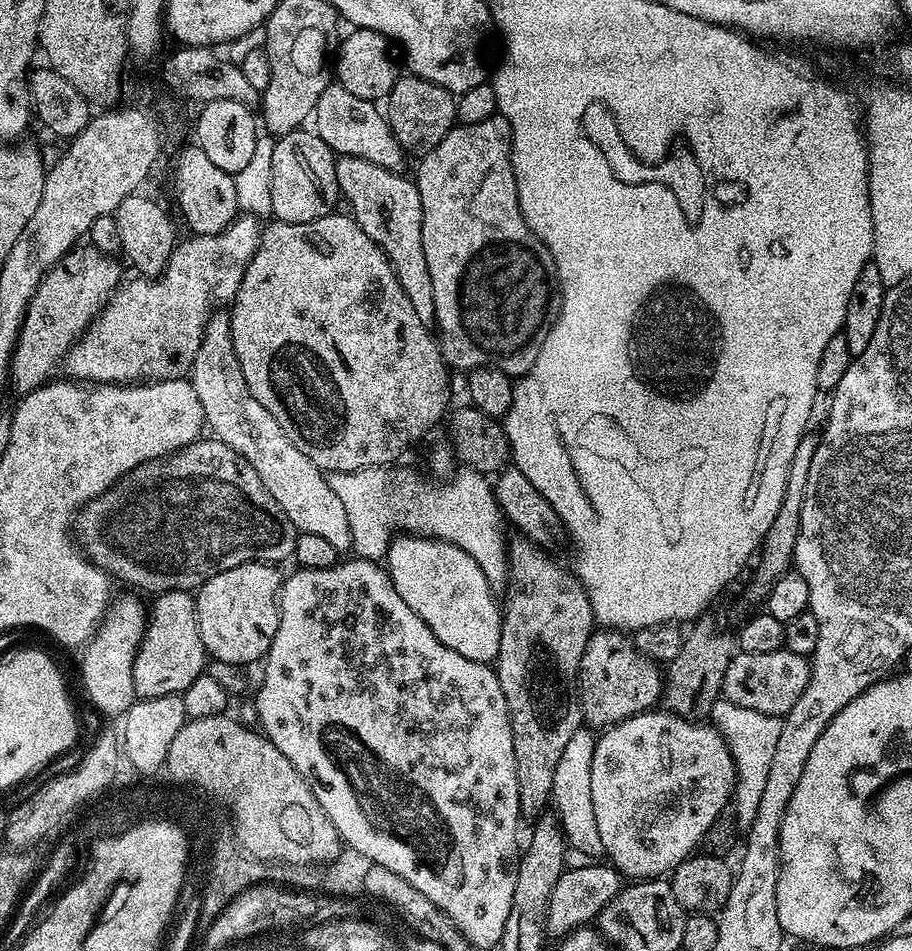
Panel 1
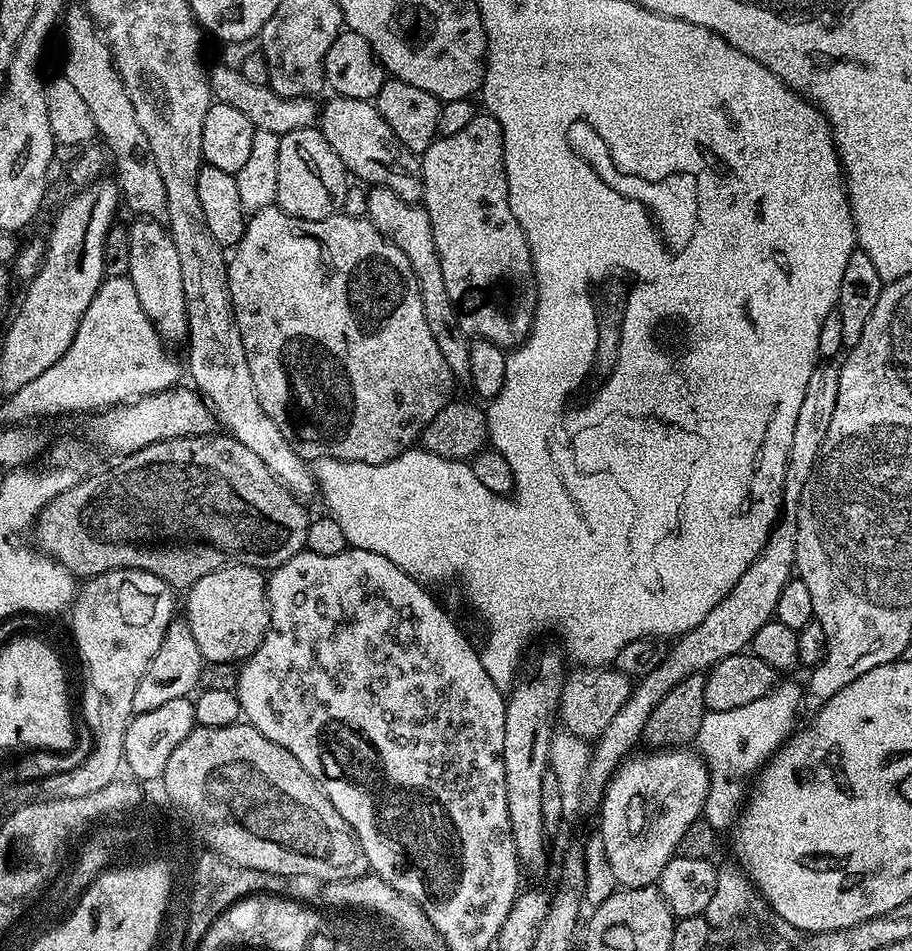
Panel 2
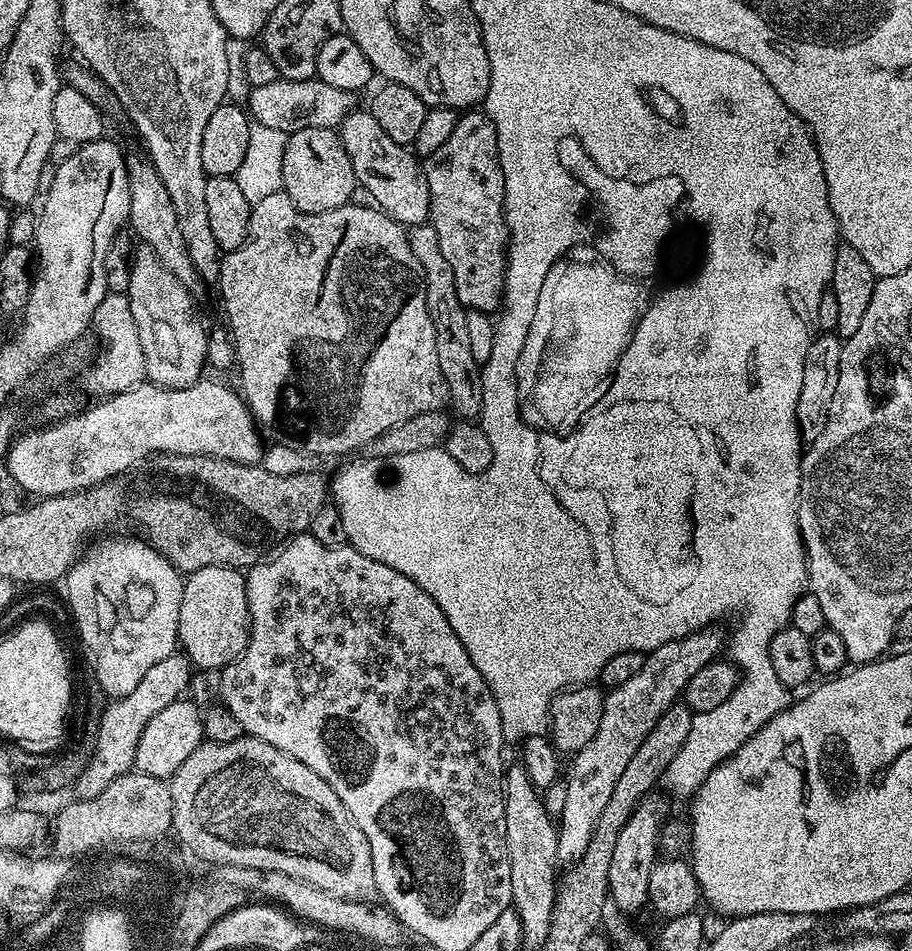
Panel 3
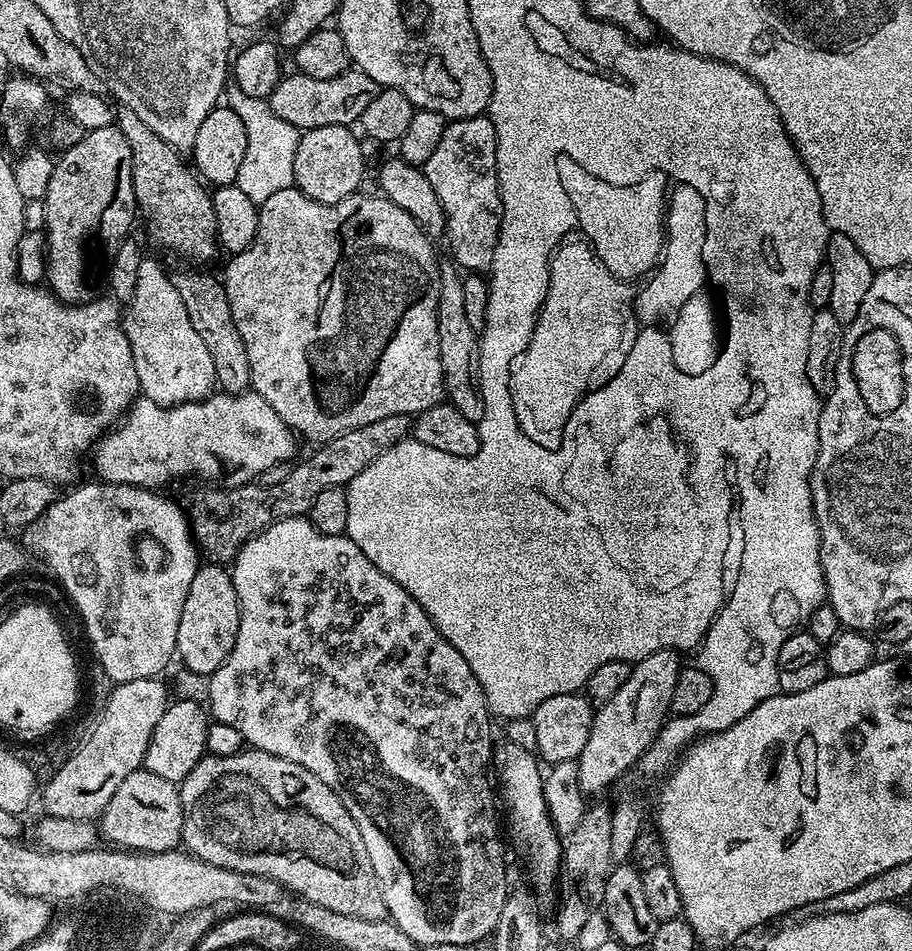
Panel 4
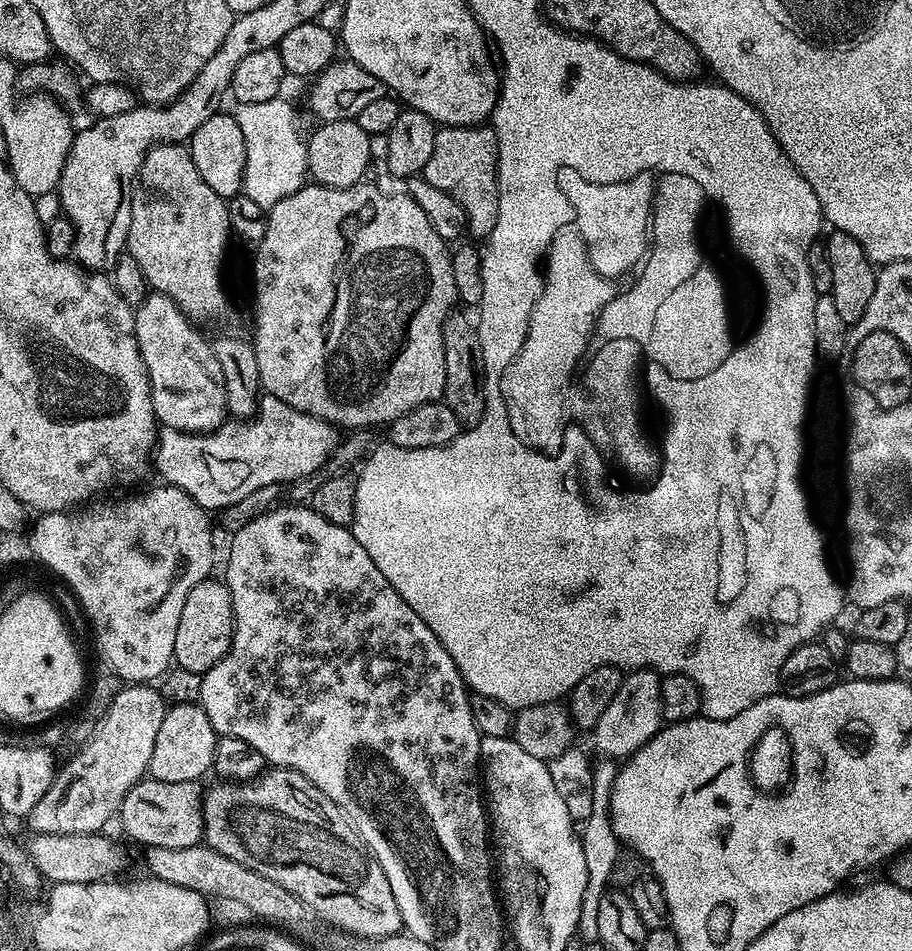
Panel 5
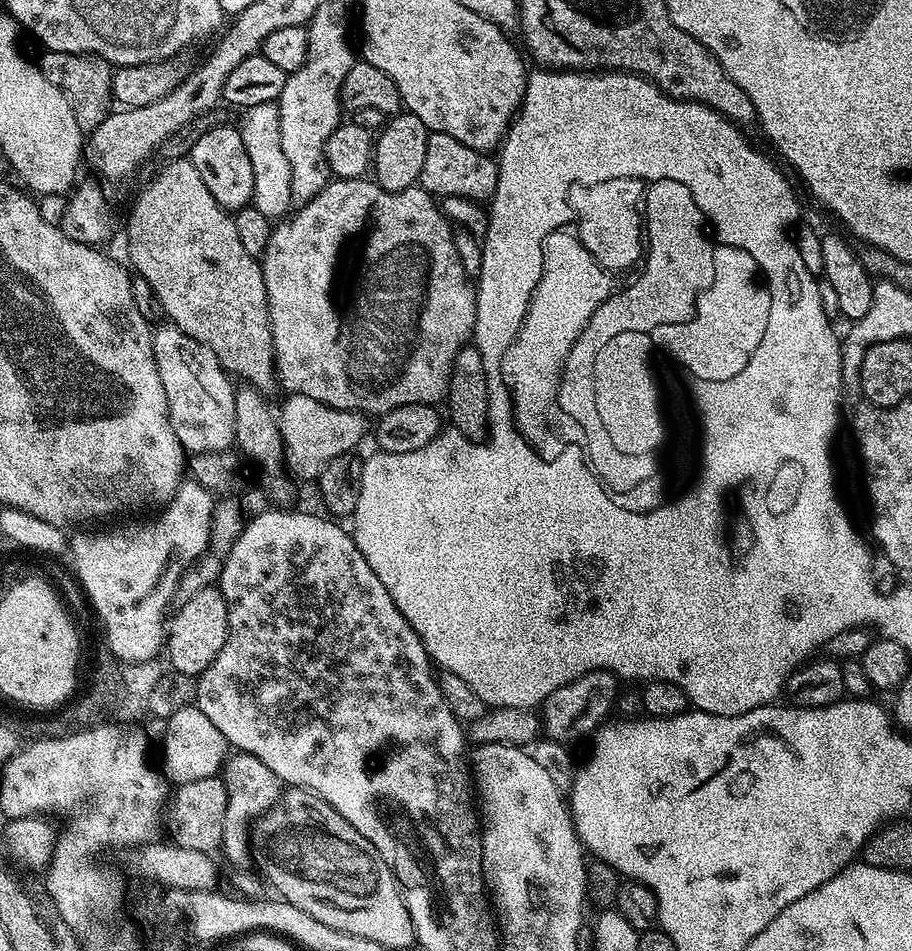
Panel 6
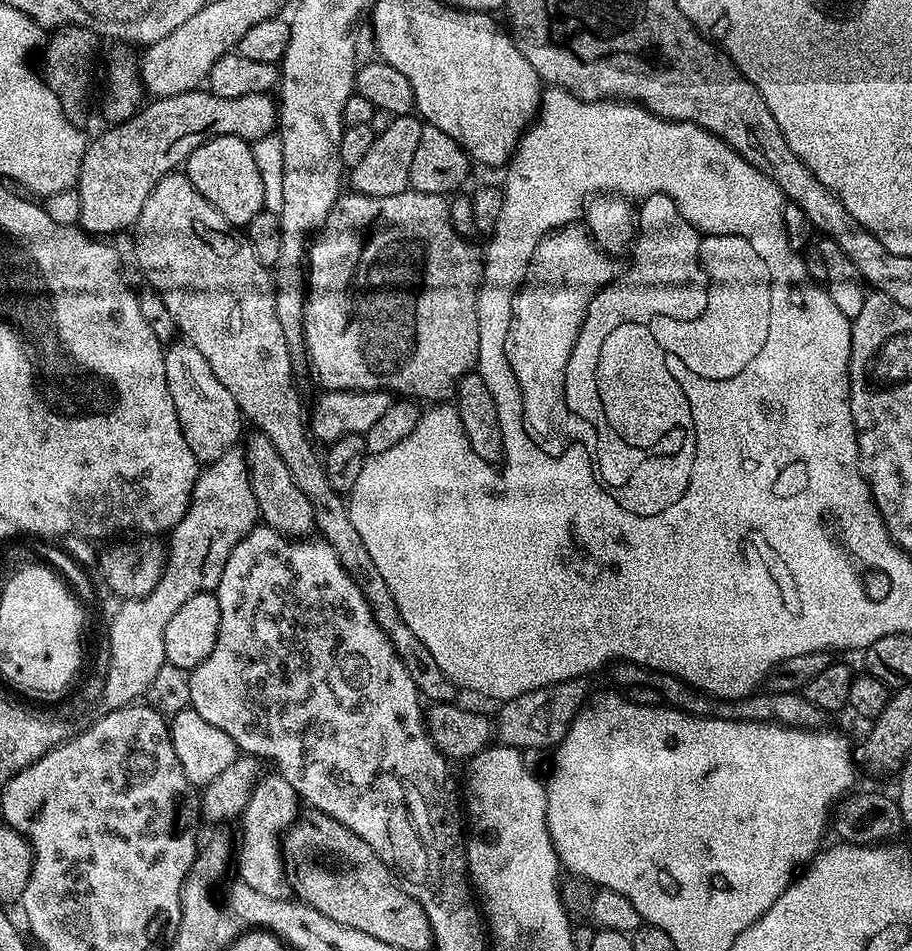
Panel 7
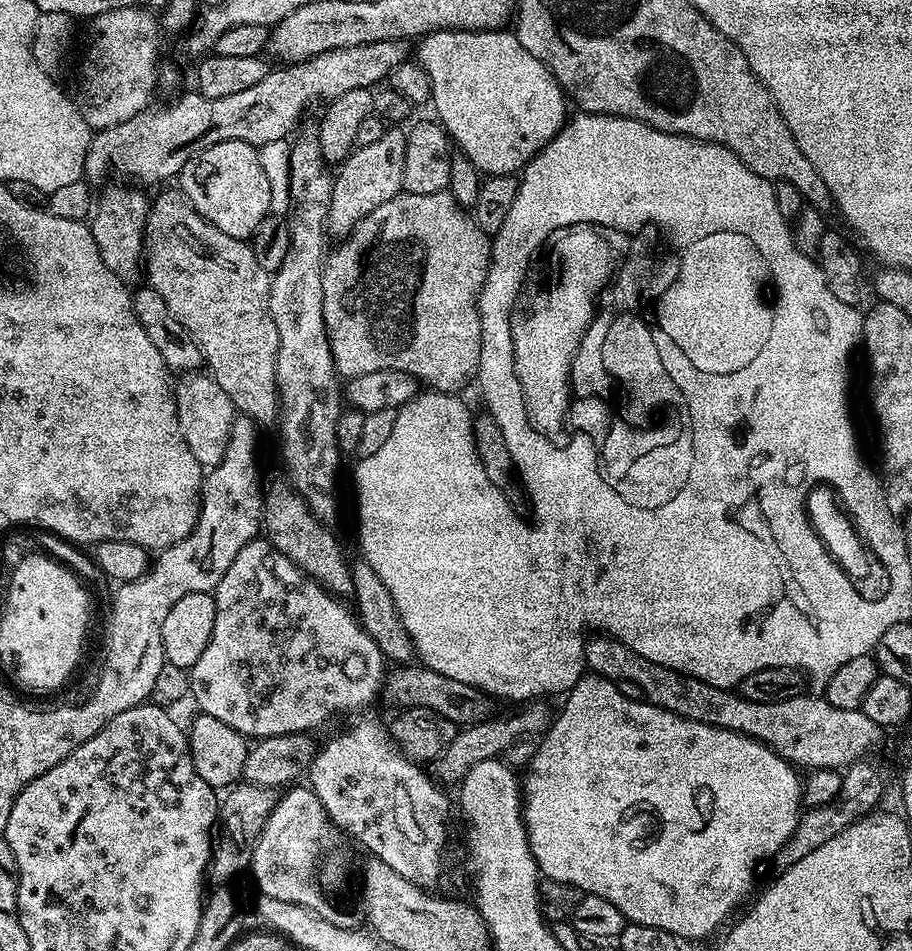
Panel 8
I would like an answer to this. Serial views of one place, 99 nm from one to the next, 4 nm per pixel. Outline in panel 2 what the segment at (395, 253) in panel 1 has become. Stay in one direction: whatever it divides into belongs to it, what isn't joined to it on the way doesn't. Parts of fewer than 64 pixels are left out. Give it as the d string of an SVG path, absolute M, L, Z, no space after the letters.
M375 186L369 187L368 191L368 212L367 219L384 235L387 240L394 242L394 246L398 246L398 250L402 250L402 254L406 254L406 258L410 260L410 266L414 270L414 274L418 278L418 286L422 294L422 306L426 310L426 322L430 326L430 334L434 334L434 342L438 342L438 350L442 350L442 358L446 358L446 366L450 366L453 377L457 381L470 381L470 354L468 353L469 341L458 331L454 323L454 313L452 303L446 294L446 282L442 282L442 264L438 258L438 250L434 246L434 230L430 226L430 214L424 208L423 203L411 204L402 198L398 198L398 194L394 194L394 190L386 190Z

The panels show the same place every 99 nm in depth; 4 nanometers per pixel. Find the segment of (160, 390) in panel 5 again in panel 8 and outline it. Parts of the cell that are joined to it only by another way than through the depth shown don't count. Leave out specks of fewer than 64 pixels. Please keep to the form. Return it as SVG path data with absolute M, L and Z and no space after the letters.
M199 371L181 375L175 381L174 391L178 426L182 426L182 438L186 438L186 446L190 446L190 454L198 458L200 467L207 470L222 462L222 454L226 454L226 442L230 442L230 430L238 413L226 390L222 390L217 381L213 380L211 375L200 375Z

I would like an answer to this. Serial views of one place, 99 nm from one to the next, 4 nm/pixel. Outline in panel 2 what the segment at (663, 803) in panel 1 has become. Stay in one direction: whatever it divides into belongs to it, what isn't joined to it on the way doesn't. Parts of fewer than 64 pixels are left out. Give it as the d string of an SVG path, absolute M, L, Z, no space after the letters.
M681 746L678 748L652 750L647 754L649 756L636 756L637 754L632 754L629 755L627 760L623 760L616 767L616 773L612 775L610 782L604 788L603 796L599 797L598 800L598 804L600 804L600 828L598 828L598 835L602 838L602 843L606 848L606 857L610 860L611 869L614 870L614 878L621 889L646 887L648 885L655 885L659 881L662 870L666 870L666 862L670 862L673 856L677 855L679 843L682 841L683 835L686 834L686 830L690 829L690 824L701 819L704 803L708 797L708 769L705 768L703 760L700 759L695 751Z

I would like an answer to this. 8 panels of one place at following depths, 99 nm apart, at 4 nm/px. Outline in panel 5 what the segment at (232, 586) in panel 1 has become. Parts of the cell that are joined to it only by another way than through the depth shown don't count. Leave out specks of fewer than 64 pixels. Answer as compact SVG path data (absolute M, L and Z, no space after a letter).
M209 578L198 582L186 603L182 605L182 618L178 618L178 634L174 634L173 661L186 670L198 673L210 671L222 657L232 649L234 610L228 585L220 578Z

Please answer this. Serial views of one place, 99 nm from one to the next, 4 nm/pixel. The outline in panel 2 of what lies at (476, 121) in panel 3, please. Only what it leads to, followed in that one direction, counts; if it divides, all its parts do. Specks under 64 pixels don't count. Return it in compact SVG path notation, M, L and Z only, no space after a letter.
M477 114L474 122L470 122L460 133L440 136L425 152L422 153L420 173L424 179L424 194L422 203L430 214L430 226L434 230L434 246L438 250L438 258L442 264L442 282L446 282L446 294L452 303L454 323L465 337L478 340L489 340L498 347L511 350L523 344L529 332L532 331L532 322L536 319L538 311L538 293L536 290L536 269L532 267L532 255L526 234L514 218L514 210L510 210L508 201L508 187L506 186L506 170L504 169L504 139L502 138L502 126L493 116Z

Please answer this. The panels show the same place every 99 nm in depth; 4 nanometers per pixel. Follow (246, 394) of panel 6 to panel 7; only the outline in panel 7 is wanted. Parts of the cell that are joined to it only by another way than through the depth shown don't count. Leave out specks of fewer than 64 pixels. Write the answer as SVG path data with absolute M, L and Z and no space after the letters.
M257 430L249 431L243 441L244 457L248 463L248 473L250 474L250 486L254 490L254 502L258 502L260 511L259 519L267 527L275 532L281 532L289 538L304 538L315 529L314 506L310 506L310 498L298 490L294 478L287 468L286 462L282 462L282 454L278 454L278 449L266 434Z

